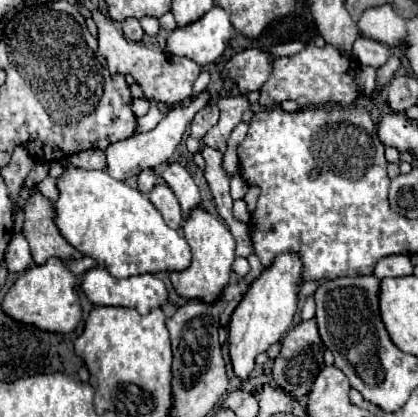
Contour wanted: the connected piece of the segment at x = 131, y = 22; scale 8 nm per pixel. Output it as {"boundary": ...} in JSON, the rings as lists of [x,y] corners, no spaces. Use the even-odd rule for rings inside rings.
{"boundary":[[[129,18],[129,20],[125,20],[125,22],[123,22],[123,34],[125,34],[125,38],[139,42],[139,40],[143,38],[143,34],[145,34],[145,32],[143,32],[143,28],[141,28],[139,20]]]}

